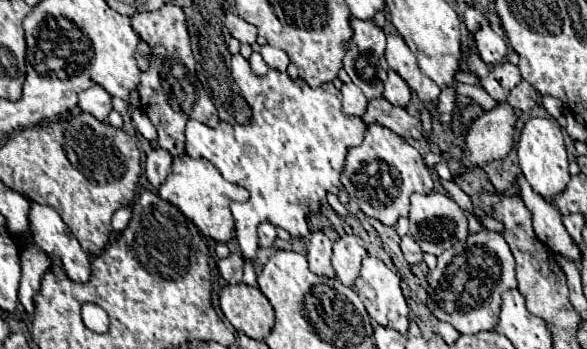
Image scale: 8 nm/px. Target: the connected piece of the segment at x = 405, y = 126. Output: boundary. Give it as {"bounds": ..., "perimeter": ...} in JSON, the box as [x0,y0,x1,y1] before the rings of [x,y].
{"bounds":[362,97,422,141],"perimeter":[[[384,97],[370,99],[362,119],[366,125],[372,125],[372,123],[382,125],[408,141],[422,137],[422,123],[416,117],[412,117],[404,107],[392,105]]]}

